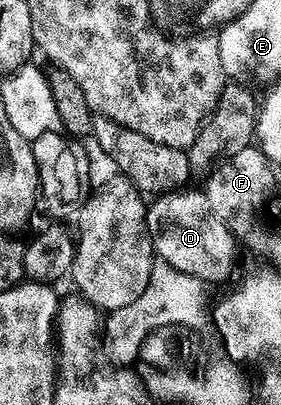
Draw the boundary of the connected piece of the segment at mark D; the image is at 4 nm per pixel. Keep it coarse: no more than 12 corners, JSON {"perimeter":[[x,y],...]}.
{"perimeter":[[206,190],[150,200],[156,256],[207,285],[231,275],[237,240]]}

